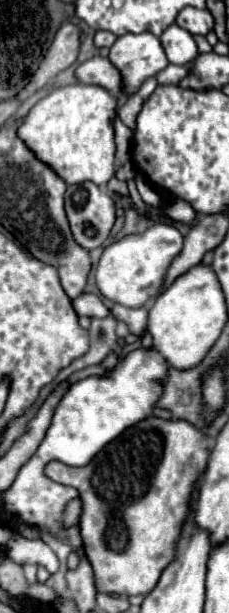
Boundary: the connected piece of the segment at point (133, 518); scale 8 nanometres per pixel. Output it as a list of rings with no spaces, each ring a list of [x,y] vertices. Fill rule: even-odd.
[[[147,417],[111,441],[109,449],[105,445],[105,449],[97,453],[95,459],[85,467],[69,467],[59,461],[51,461],[45,467],[47,477],[79,491],[79,499],[83,503],[79,531],[85,557],[89,559],[95,573],[95,587],[99,593],[147,595],[157,585],[163,569],[175,559],[175,543],[189,515],[189,497],[195,489],[195,481],[207,467],[207,457],[209,443],[197,427],[187,421]]]

